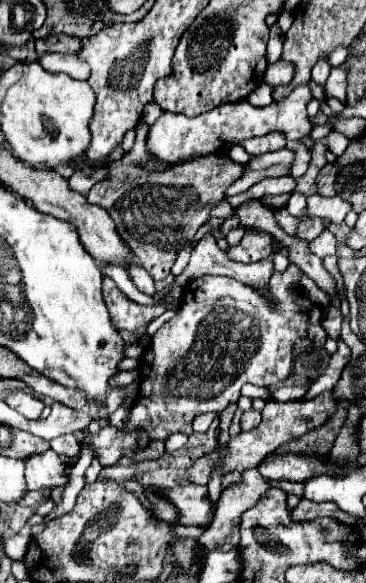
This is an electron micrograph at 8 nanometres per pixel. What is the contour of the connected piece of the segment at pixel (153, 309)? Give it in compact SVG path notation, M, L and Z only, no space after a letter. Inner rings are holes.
M107 276L103 278L103 296L111 312L113 324L119 330L137 332L141 328L147 328L157 316L166 311L163 306L141 306L137 302L131 302Z

